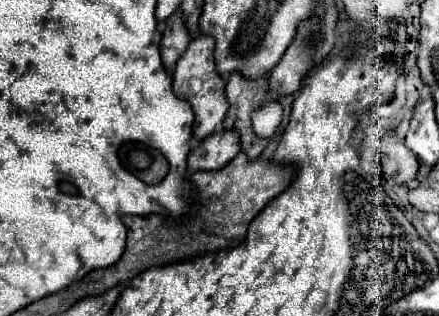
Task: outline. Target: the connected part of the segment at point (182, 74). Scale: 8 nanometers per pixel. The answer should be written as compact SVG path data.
M199 36L199 38L191 40L185 54L177 60L177 66L175 66L175 72L173 72L175 94L179 98L187 100L193 106L195 138L197 140L203 140L203 138L211 136L221 126L221 122L225 120L225 114L227 114L227 108L229 108L229 104L225 100L225 82L215 70L213 46L215 46L215 40L211 36Z

